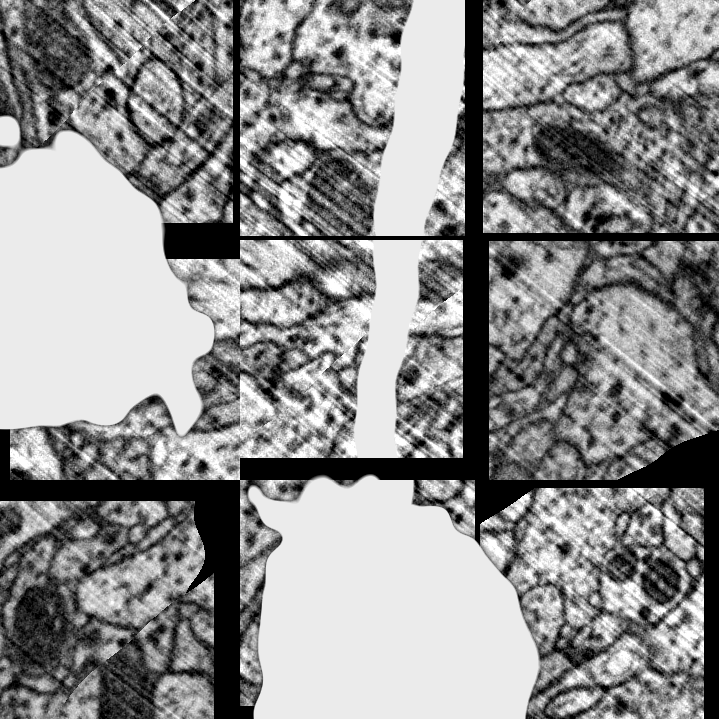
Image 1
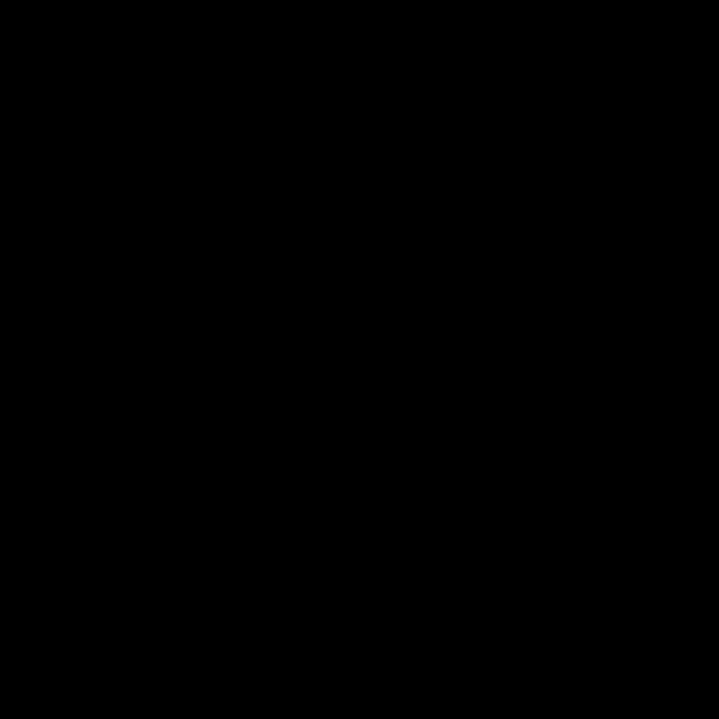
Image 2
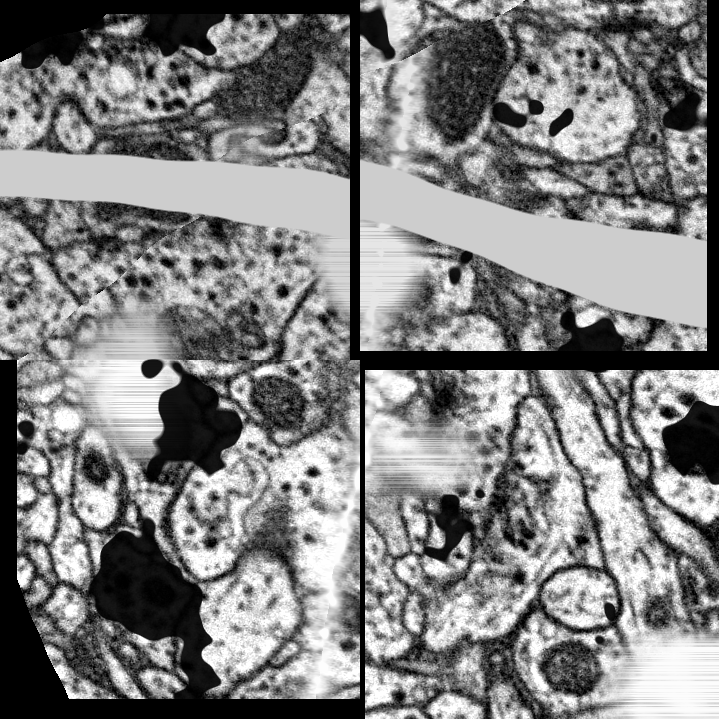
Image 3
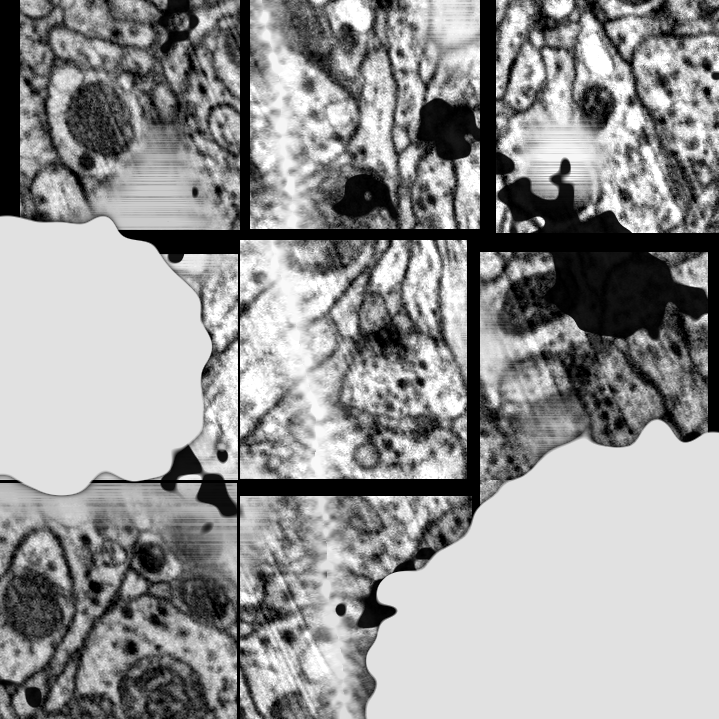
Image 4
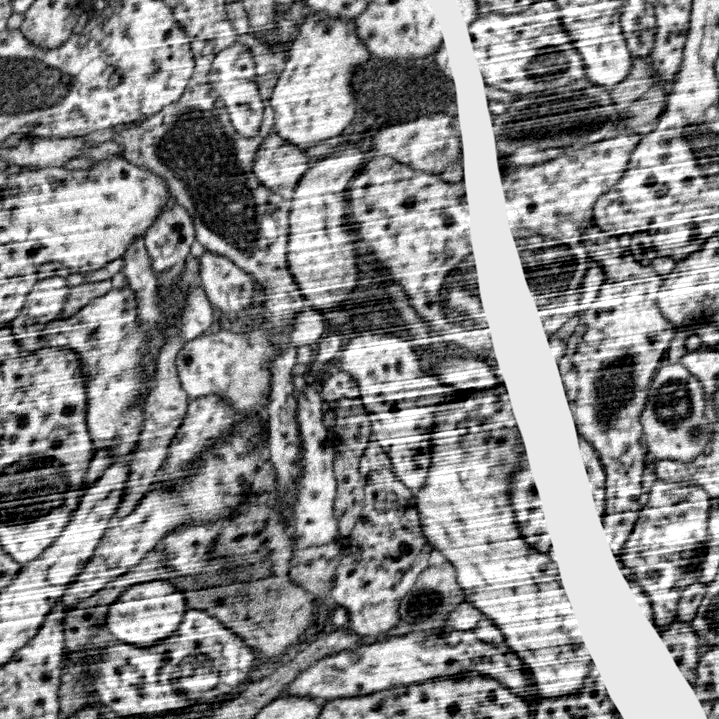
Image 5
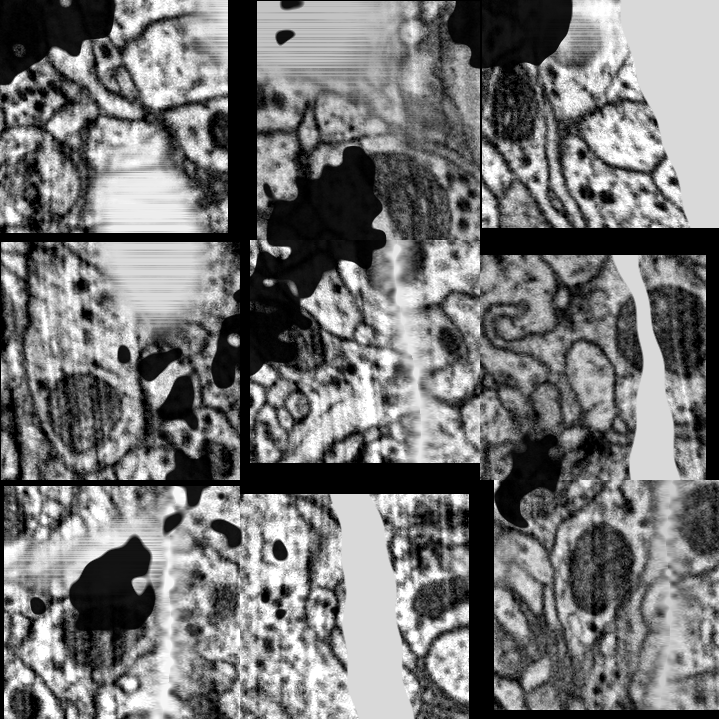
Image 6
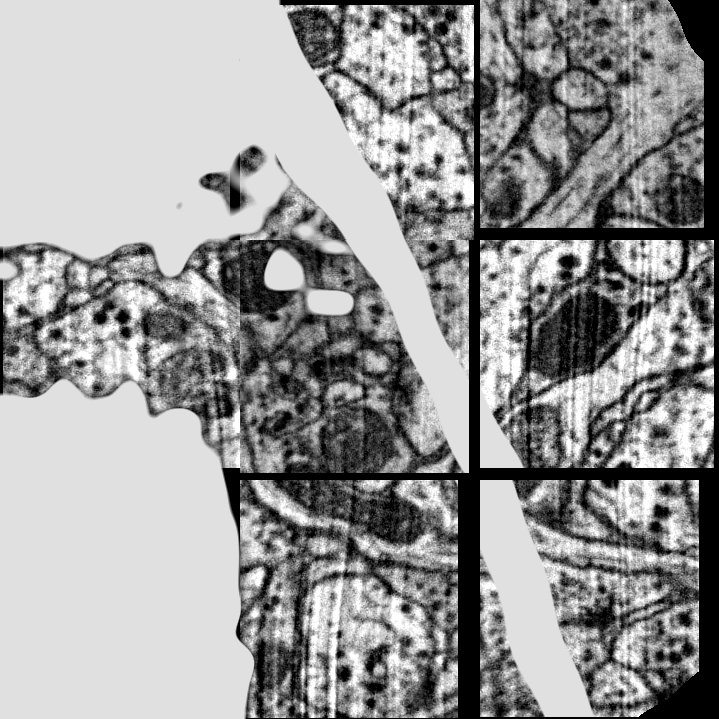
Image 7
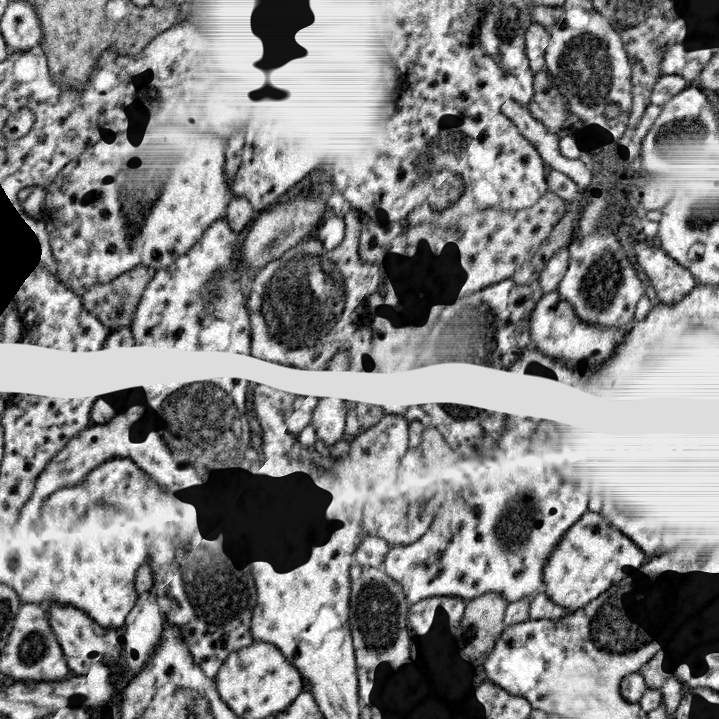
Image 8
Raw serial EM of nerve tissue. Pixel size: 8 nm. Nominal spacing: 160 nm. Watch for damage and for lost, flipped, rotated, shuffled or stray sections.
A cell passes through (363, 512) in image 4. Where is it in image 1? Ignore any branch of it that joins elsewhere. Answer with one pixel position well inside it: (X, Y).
(266, 361)

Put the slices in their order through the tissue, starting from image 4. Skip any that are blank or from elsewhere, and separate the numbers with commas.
4, 1, 5, 3, 7, 8, 6

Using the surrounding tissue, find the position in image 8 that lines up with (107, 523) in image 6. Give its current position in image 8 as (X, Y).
(591, 232)

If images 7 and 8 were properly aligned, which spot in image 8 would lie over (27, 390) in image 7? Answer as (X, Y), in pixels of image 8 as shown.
(531, 46)

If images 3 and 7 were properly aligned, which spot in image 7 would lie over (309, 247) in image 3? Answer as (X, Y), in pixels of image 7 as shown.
(237, 461)

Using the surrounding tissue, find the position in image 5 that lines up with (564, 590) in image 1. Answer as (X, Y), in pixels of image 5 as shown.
(688, 492)

